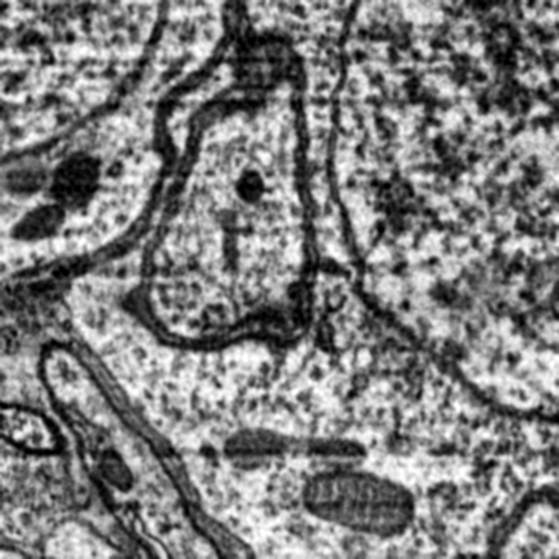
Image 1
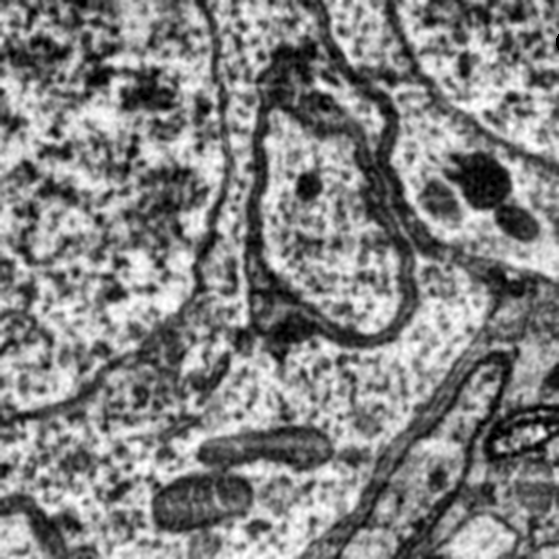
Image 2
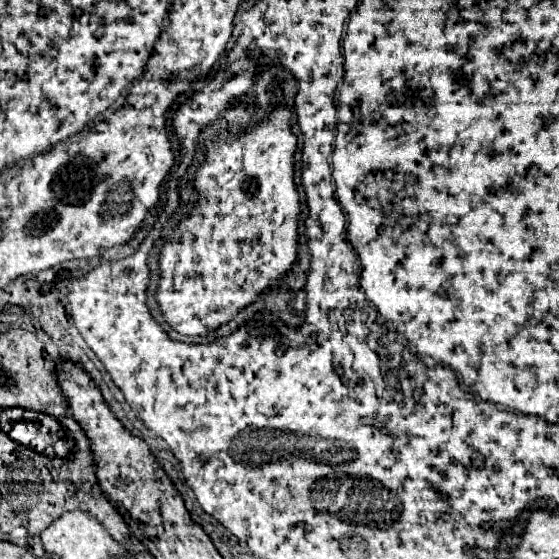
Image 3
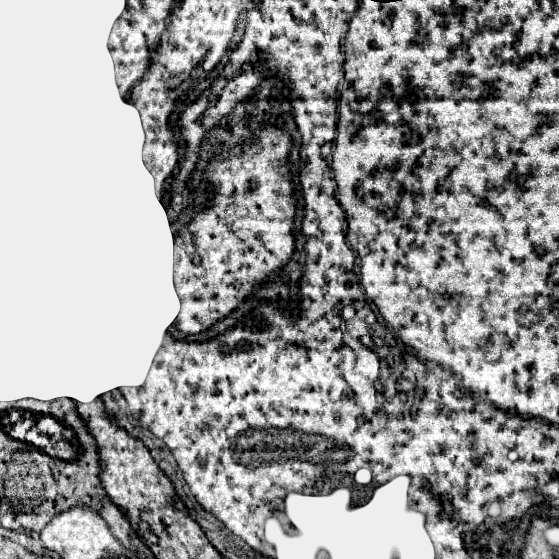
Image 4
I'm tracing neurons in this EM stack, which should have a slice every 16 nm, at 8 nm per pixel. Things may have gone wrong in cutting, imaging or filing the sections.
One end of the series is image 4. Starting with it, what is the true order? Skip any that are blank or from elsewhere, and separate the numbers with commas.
4, 3, 2, 1

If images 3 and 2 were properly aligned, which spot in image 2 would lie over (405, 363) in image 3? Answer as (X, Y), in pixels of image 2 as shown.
(153, 363)

